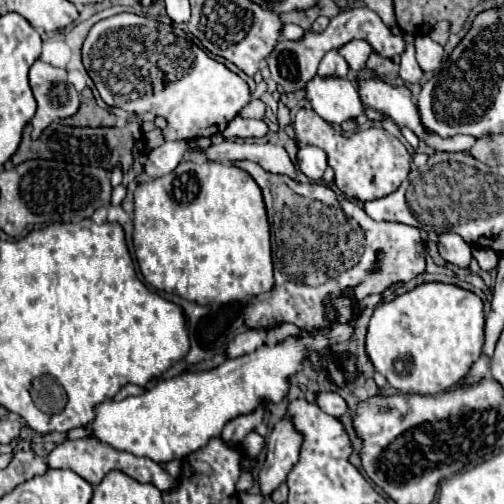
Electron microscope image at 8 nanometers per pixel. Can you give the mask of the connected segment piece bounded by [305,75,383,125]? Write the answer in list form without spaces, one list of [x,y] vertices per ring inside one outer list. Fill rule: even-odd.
[[[315,75],[305,85],[305,99],[319,117],[333,125],[341,125],[347,119],[357,119],[359,115],[365,115],[372,121],[383,117],[374,109],[363,109],[361,99],[357,97],[357,87],[347,77]]]

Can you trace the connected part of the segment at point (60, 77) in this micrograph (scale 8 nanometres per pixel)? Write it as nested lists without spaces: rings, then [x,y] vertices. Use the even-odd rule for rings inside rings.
[[[41,59],[31,65],[29,83],[37,101],[37,113],[31,119],[31,137],[37,139],[53,119],[71,117],[79,109],[79,93],[67,81],[65,69],[53,67]]]

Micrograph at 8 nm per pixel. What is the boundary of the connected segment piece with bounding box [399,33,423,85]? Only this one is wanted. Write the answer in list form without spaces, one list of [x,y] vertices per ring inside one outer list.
[[[405,33],[405,51],[401,53],[399,75],[401,75],[401,79],[407,85],[411,85],[415,81],[421,81],[421,77],[423,77],[423,71],[421,71],[421,67],[415,61],[415,47],[413,47],[413,43],[415,43],[415,37]]]

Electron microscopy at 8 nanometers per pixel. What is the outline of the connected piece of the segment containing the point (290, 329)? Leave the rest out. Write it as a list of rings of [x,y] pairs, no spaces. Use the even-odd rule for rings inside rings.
[[[279,325],[275,329],[269,329],[267,331],[267,339],[265,343],[267,345],[277,345],[277,343],[283,343],[287,337],[307,337],[309,333],[307,331],[301,331],[297,325]]]

